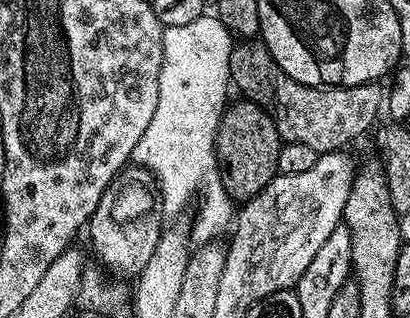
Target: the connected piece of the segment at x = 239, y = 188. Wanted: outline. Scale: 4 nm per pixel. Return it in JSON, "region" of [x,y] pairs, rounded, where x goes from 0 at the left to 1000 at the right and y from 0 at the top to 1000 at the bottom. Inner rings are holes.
{"region":[[[600,308],[556,324],[534,374],[524,425],[524,506],[534,516],[534,557],[566,632],[600,635],[637,610],[646,585],[676,550],[676,484],[685,443],[676,396],[634,327]]]}

